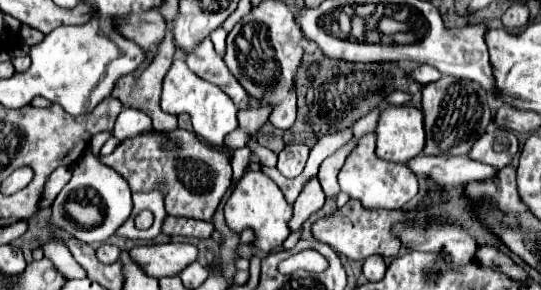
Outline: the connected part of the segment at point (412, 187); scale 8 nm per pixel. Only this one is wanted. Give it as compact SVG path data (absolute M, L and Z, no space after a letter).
M375 133L365 135L359 139L357 147L347 157L343 169L339 171L339 187L345 191L351 199L357 199L363 203L363 207L369 209L403 209L411 203L411 199L419 191L419 179L413 171L409 171L407 165L389 163L375 155Z

